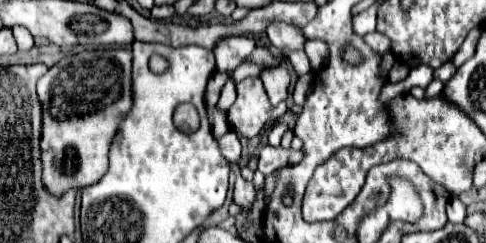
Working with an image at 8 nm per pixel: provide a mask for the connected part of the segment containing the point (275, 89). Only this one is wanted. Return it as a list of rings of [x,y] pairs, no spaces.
[[[280,63],[276,67],[264,67],[260,77],[264,81],[264,87],[272,105],[286,101],[288,85],[290,85],[290,73],[286,69],[286,63]]]

